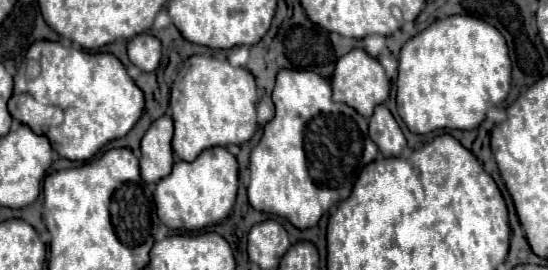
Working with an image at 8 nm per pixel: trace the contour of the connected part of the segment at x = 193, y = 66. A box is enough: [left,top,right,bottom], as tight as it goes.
[171,57,257,161]

